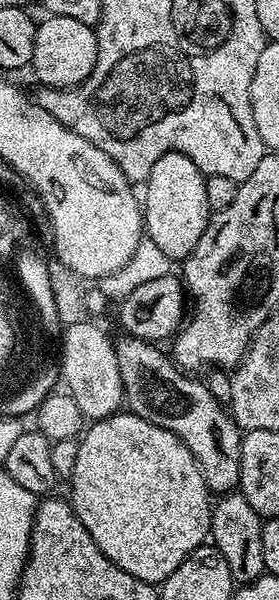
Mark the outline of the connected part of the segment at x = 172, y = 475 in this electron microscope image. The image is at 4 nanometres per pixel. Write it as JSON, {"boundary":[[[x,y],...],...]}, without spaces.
{"boundary":[[[118,411],[111,417],[92,422],[84,430],[71,484],[71,504],[79,523],[87,527],[87,535],[95,539],[99,551],[103,551],[115,567],[127,571],[127,575],[135,575],[140,581],[166,581],[171,571],[179,568],[191,551],[206,544],[210,536],[211,491],[205,485],[197,460],[174,433],[155,427],[155,423],[147,423],[147,419],[134,413]]]}

